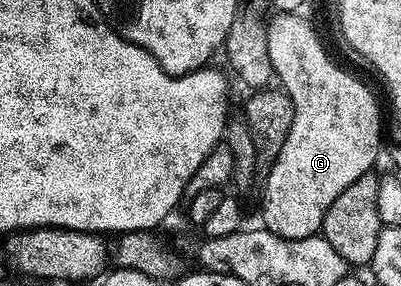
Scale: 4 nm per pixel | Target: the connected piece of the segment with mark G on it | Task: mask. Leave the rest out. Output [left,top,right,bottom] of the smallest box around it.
[261,48,381,240]

